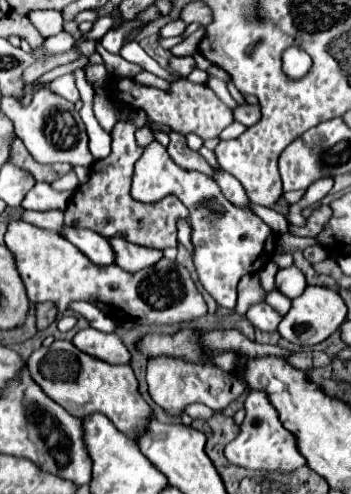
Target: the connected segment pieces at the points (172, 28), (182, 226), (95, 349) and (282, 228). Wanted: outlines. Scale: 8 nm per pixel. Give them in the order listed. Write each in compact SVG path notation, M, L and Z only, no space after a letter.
M174 20L174 22L168 22L166 26L160 28L160 36L164 36L164 38L168 38L168 36L180 36L184 32L184 28L186 28L186 24L182 20Z
M178 220L178 240L180 240L180 244L186 246L188 252L192 252L192 246L190 246L190 226L184 220Z
M94 328L80 330L74 336L74 346L94 358L100 358L108 364L126 364L132 362L132 352L126 348L126 344L116 334L104 334Z
M251 203L252 211L266 222L274 232L280 232L280 235L288 232L288 221L286 218L272 210L271 208L259 206Z

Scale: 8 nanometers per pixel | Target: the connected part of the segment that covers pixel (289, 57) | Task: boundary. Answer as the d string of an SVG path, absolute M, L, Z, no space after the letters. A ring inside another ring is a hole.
M292 46L282 56L282 70L288 78L300 80L310 70L310 56L304 50Z

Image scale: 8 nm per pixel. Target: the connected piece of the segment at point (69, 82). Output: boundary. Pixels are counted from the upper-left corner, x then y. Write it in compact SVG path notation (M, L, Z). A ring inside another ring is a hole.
M64 74L64 76L56 78L56 80L50 84L50 90L56 92L56 94L60 94L60 96L64 96L64 98L68 98L68 100L72 100L72 102L78 100L78 90L76 90L76 86L74 86L72 74Z

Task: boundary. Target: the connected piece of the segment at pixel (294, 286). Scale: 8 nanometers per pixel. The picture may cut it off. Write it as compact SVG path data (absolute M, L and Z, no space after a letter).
M296 266L282 268L282 270L276 274L276 288L278 288L284 296L288 296L290 300L298 298L298 296L304 292L306 286L308 286L308 282L306 282L304 274L302 274Z

